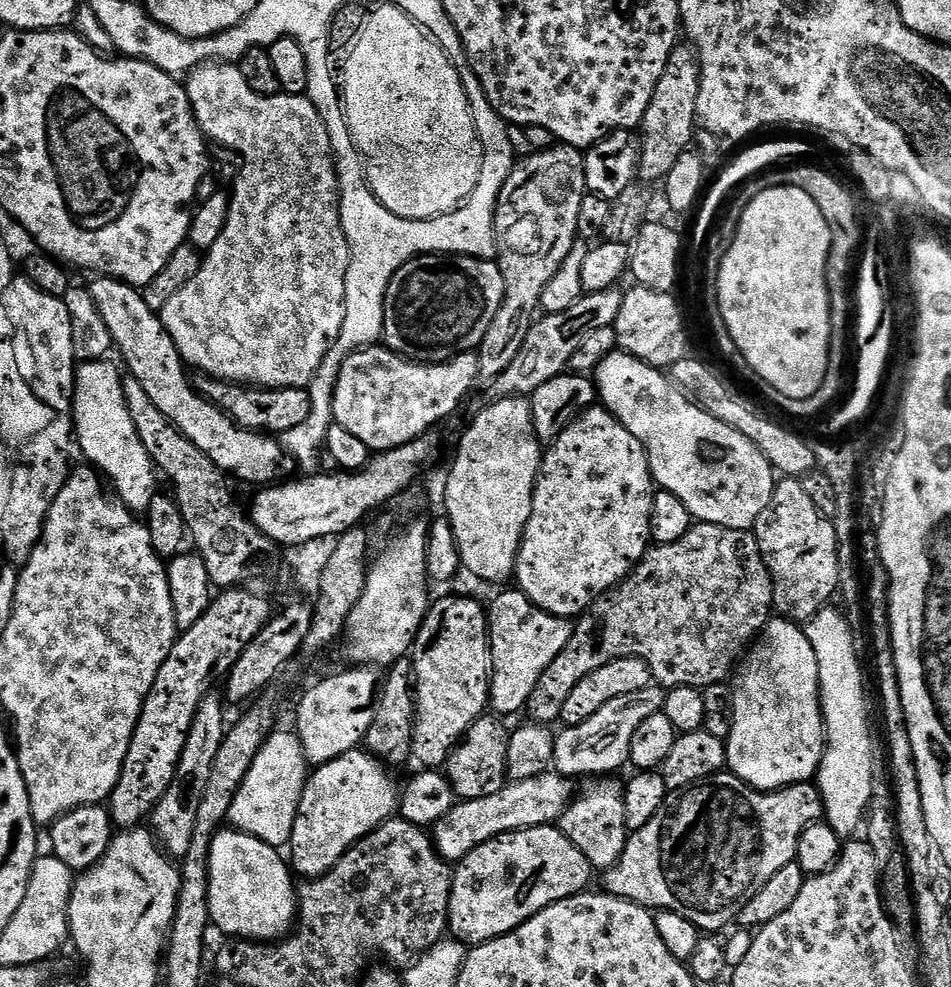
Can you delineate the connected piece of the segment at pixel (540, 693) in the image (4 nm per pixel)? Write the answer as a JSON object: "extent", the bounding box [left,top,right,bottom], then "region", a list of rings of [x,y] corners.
{"extent":[526,523,773,726],"region":[[[693,523],[691,530],[682,538],[678,538],[678,542],[649,547],[636,567],[633,568],[632,573],[625,580],[621,580],[616,587],[609,588],[603,596],[597,598],[591,608],[575,621],[573,636],[562,652],[544,668],[544,673],[537,678],[537,684],[534,686],[526,705],[527,719],[545,726],[555,725],[560,720],[562,708],[566,706],[566,700],[570,698],[570,690],[574,690],[574,686],[578,686],[578,682],[582,682],[582,678],[586,678],[586,674],[594,674],[594,670],[627,656],[637,656],[639,660],[645,660],[652,671],[653,681],[657,685],[661,684],[661,689],[664,690],[677,688],[678,686],[690,686],[703,690],[715,684],[723,684],[733,675],[734,669],[739,665],[750,645],[760,635],[763,628],[767,626],[773,612],[772,575],[769,574],[768,568],[764,565],[764,559],[760,553],[755,535],[748,530],[734,530],[717,524]]]}

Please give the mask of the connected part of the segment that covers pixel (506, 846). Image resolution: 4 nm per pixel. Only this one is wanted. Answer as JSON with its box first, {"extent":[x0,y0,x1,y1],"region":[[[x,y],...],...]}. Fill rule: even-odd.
{"extent":[448,827,594,946],"region":[[[559,827],[523,828],[496,836],[490,842],[482,842],[482,846],[470,850],[470,854],[466,854],[455,865],[448,903],[448,927],[451,935],[465,946],[485,944],[487,940],[505,936],[551,904],[580,895],[589,887],[588,879],[592,875],[594,869],[582,850],[578,850],[578,846],[574,846],[574,842],[570,842],[570,838],[566,838]]]}

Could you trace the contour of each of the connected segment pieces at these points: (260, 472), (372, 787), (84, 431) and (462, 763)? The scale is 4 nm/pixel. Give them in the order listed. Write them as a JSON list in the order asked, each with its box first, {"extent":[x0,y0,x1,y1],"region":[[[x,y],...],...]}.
[{"extent":[90,276,286,484],"region":[[[100,276],[93,280],[96,281],[90,284],[90,291],[109,327],[113,345],[118,350],[120,347],[128,363],[127,371],[138,378],[138,382],[142,382],[142,390],[150,394],[150,402],[154,402],[154,406],[166,414],[169,422],[187,440],[194,442],[194,446],[198,446],[198,450],[202,450],[202,454],[206,454],[206,458],[210,458],[210,462],[214,462],[214,466],[221,468],[224,473],[257,484],[275,481],[280,463],[286,460],[281,441],[263,432],[239,428],[220,408],[210,404],[208,399],[196,391],[190,376],[188,380],[184,373],[186,365],[180,358],[176,343],[164,329],[159,315],[145,302],[139,287],[114,280],[110,276]]]},{"extent":[290,750,402,880],"region":[[[353,750],[319,765],[309,775],[298,806],[298,814],[294,818],[290,845],[290,868],[297,877],[304,876],[300,878],[316,880],[319,876],[325,876],[360,841],[362,834],[372,832],[397,815],[402,788],[399,783],[396,785],[395,778],[384,769],[384,764],[383,759],[377,758],[367,750]]]},{"extent":[72,358,158,514],"region":[[[108,358],[85,360],[76,369],[76,391],[72,401],[74,440],[88,459],[85,461],[103,473],[110,484],[112,479],[115,495],[133,513],[144,514],[158,495],[158,472],[142,438],[138,438],[138,430],[134,430],[134,418],[130,418],[126,404],[124,376],[110,361]]]},{"extent":[446,714,510,800],"region":[[[496,714],[478,717],[473,724],[468,725],[464,735],[460,737],[460,743],[448,756],[446,775],[460,800],[473,800],[486,794],[498,794],[498,790],[504,788],[508,774],[506,750],[510,728],[503,723],[505,721]]]}]

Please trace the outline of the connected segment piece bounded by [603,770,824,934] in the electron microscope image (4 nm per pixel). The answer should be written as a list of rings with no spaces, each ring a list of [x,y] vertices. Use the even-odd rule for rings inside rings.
[[[721,770],[715,776],[709,776],[707,780],[701,783],[692,784],[688,788],[669,791],[664,804],[654,816],[641,829],[633,831],[629,835],[626,842],[626,850],[622,850],[622,858],[614,867],[607,869],[603,873],[605,884],[603,887],[609,896],[620,896],[623,900],[633,900],[636,904],[641,904],[641,906],[649,910],[682,914],[682,918],[694,922],[696,928],[708,934],[716,934],[719,928],[726,927],[732,919],[735,921],[739,917],[740,912],[751,902],[756,892],[766,886],[767,882],[774,877],[778,870],[795,861],[798,838],[802,838],[802,830],[806,830],[806,826],[817,823],[823,817],[823,814],[824,800],[821,798],[820,790],[815,783],[792,784],[789,788],[777,788],[775,792],[759,792],[757,788],[750,787],[749,784],[742,782],[731,772]]]

